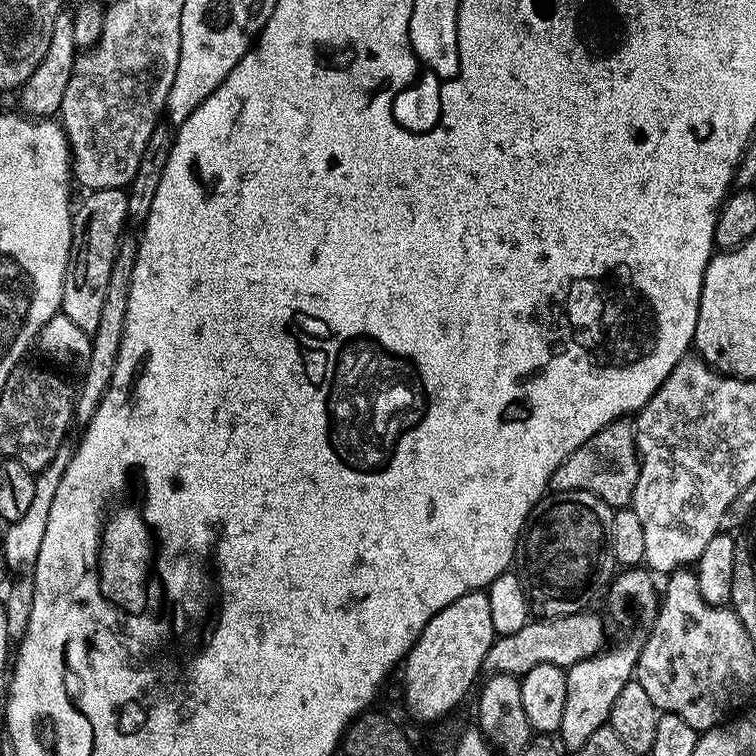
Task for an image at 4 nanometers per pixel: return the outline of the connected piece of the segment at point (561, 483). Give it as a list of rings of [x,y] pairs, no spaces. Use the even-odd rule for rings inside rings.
[[[621,418],[598,430],[594,438],[586,438],[586,442],[578,446],[578,450],[571,452],[562,466],[554,470],[550,488],[553,493],[589,492],[615,510],[631,505],[639,473],[640,454],[636,450],[636,434],[633,425]]]

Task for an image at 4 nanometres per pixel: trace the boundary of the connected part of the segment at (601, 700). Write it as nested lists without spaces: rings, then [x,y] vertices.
[[[637,566],[617,571],[613,575],[607,589],[608,616],[607,619],[620,628],[632,628],[624,636],[621,644],[605,647],[602,654],[597,654],[580,660],[567,669],[566,678],[566,710],[562,710],[562,726],[558,740],[569,753],[576,753],[579,748],[586,746],[586,738],[594,734],[594,730],[605,727],[608,715],[614,706],[614,698],[618,698],[618,690],[633,679],[636,663],[644,645],[647,632],[656,621],[656,613],[660,607],[661,597],[658,595],[658,584],[654,581],[653,573],[647,567]]]

